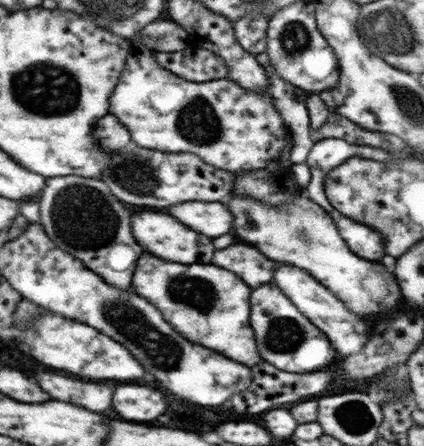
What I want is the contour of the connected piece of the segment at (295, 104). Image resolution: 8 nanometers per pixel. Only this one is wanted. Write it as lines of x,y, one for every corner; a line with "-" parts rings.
267,52
256,54
260,64
268,70
268,77
272,83
270,95
276,103
277,110
283,115
284,122
295,142
291,149
290,161
292,164
304,163
309,156
314,141
311,139
311,125
308,112
308,98
311,93
287,82
277,70
271,66
271,58

